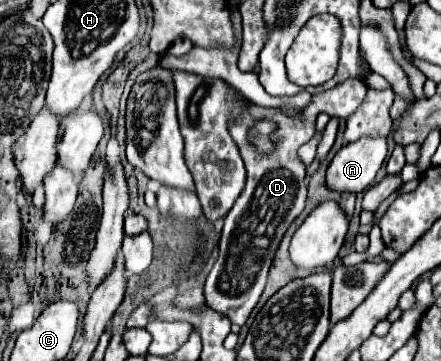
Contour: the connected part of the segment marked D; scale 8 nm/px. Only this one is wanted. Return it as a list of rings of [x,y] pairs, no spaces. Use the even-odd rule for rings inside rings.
[[[348,79],[340,83],[338,87],[330,91],[322,91],[312,97],[310,107],[304,109],[304,119],[296,121],[286,115],[282,115],[276,109],[262,109],[252,105],[250,113],[246,111],[238,123],[230,127],[230,133],[234,141],[240,147],[240,155],[246,163],[248,179],[242,195],[230,209],[230,213],[224,219],[224,229],[220,237],[220,255],[206,277],[204,285],[204,297],[206,305],[214,307],[218,313],[226,313],[232,323],[244,325],[246,319],[250,317],[252,309],[256,307],[264,285],[266,285],[266,275],[270,269],[270,263],[274,259],[274,253],[278,249],[278,243],[282,235],[286,233],[288,225],[300,215],[304,209],[306,201],[306,167],[300,163],[296,157],[296,149],[306,143],[314,135],[314,121],[316,115],[328,113],[330,117],[340,117],[346,119],[350,113],[358,109],[366,95],[366,85],[356,79]],[[268,119],[276,123],[274,135],[278,141],[274,141],[274,149],[270,153],[260,153],[256,145],[248,139],[248,125],[256,125],[258,121]]]

